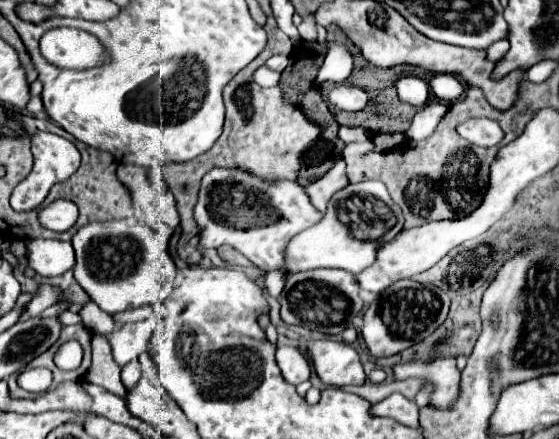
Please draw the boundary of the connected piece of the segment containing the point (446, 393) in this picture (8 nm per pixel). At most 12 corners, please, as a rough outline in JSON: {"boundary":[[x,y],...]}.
{"boundary":[[456,357],[406,361],[394,377],[432,385],[430,405],[450,409],[460,395]]}

